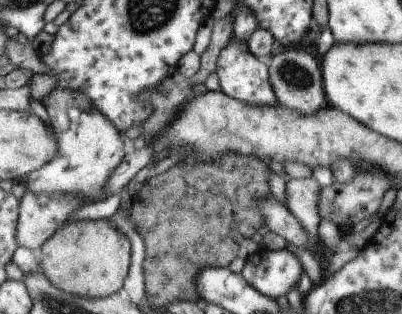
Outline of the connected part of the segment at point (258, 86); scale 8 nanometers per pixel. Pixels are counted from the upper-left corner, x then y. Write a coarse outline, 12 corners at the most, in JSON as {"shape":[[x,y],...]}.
{"shape":[[233,40],[216,62],[221,89],[280,106],[267,61]]}

